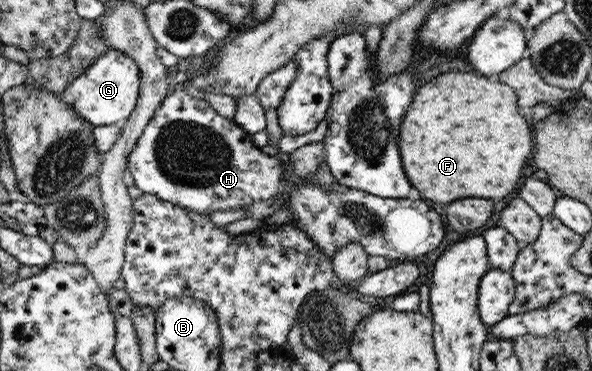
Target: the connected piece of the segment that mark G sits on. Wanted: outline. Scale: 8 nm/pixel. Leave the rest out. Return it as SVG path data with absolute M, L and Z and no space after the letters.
M110 48L58 95L61 101L73 107L82 119L95 128L127 121L140 101L140 85L141 70L136 60L123 51Z

